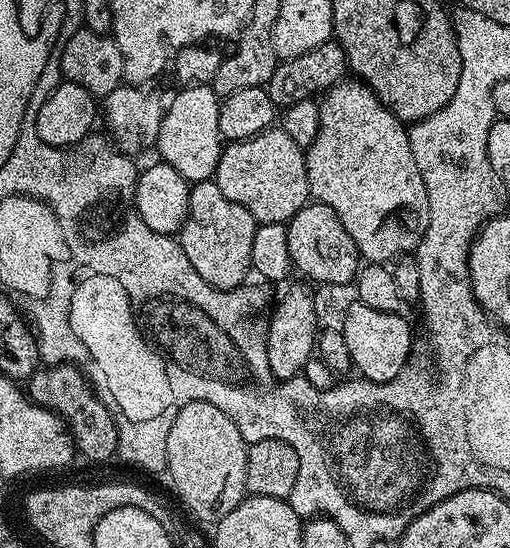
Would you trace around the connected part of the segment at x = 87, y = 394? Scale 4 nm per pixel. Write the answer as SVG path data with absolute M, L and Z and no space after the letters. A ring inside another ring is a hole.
M73 363L43 364L25 382L24 389L31 401L52 411L65 421L74 439L75 450L90 461L115 460L118 452L118 423L111 406L90 386L90 381L79 366Z

